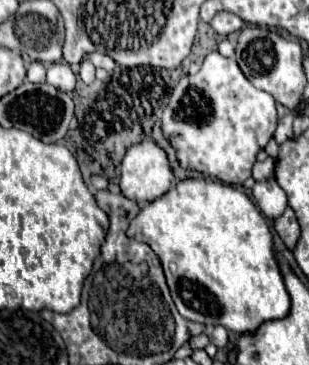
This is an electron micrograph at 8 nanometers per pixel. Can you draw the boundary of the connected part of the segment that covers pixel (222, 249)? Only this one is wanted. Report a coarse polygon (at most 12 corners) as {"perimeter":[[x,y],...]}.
{"perimeter":[[179,180],[127,236],[187,320],[241,334],[289,312],[265,218]]}

